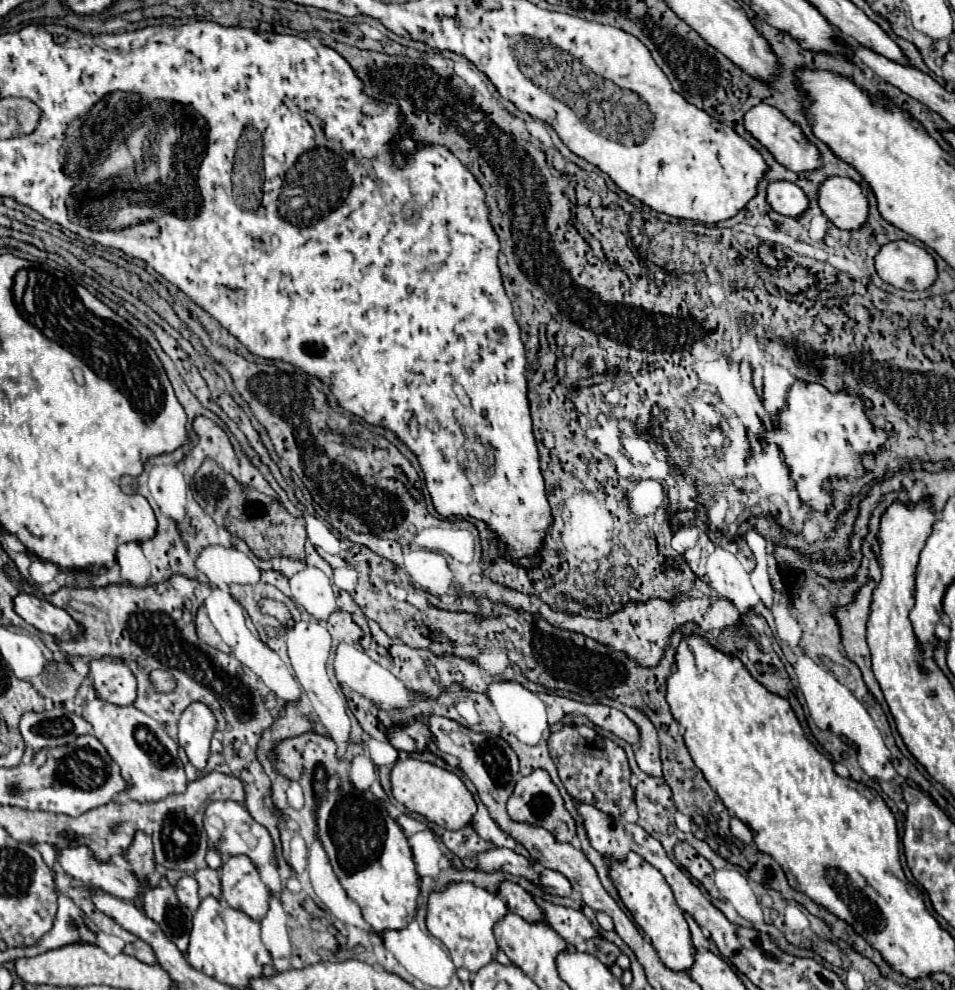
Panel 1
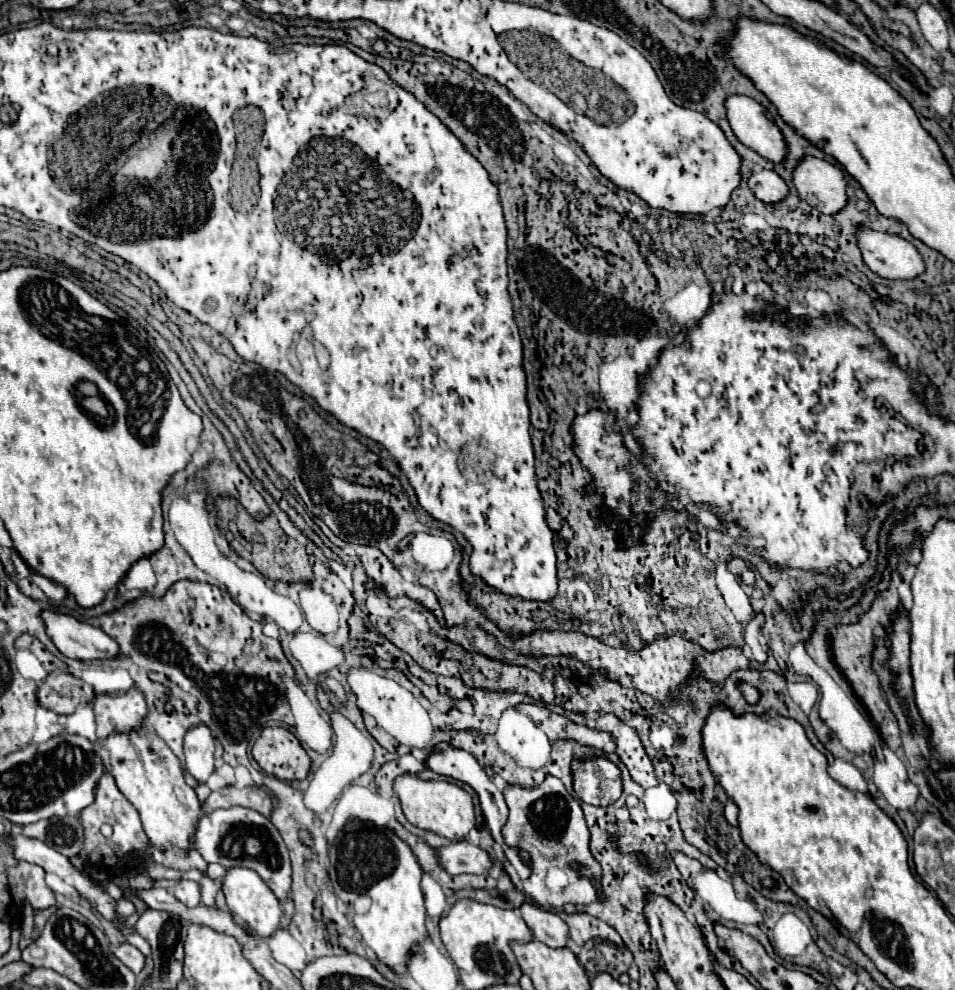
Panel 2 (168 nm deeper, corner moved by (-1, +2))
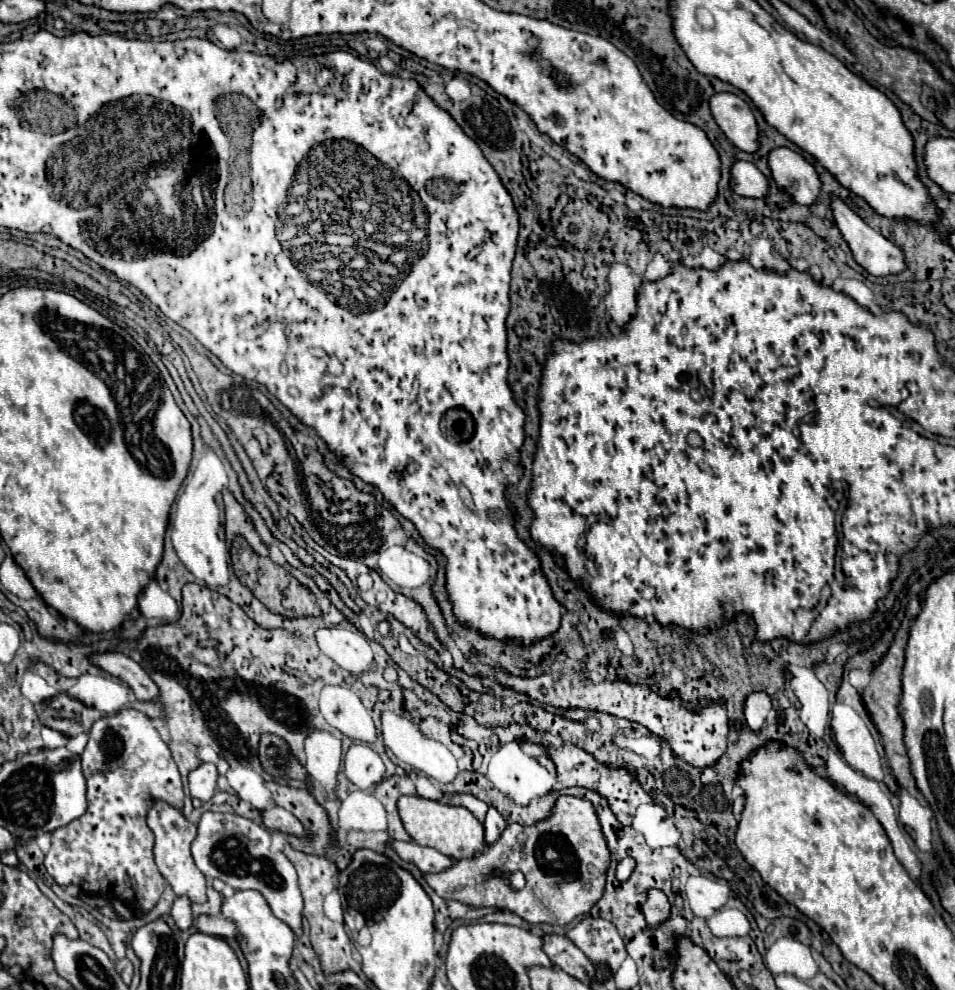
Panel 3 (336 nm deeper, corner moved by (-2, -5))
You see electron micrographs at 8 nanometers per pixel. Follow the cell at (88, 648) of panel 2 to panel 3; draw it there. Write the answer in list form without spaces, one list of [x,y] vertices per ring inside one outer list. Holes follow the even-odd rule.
[[[96,651],[90,655],[90,661],[104,669],[106,673],[122,679],[126,685],[130,685],[136,693],[136,699],[142,701],[150,701],[158,695],[158,689],[154,685],[154,681],[148,677],[148,673],[136,663],[132,661],[128,655],[124,653],[116,653],[116,651]]]

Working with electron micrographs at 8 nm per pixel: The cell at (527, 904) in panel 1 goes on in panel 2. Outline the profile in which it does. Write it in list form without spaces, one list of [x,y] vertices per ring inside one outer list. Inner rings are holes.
[[[531,902],[521,906],[521,916],[531,928],[535,940],[547,944],[549,948],[569,946],[569,926],[559,918],[557,912],[543,910]]]

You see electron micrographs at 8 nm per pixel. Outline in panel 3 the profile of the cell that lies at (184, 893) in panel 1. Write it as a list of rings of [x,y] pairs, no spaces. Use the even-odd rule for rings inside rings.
[[[182,895],[182,897],[176,897],[176,901],[174,901],[174,905],[172,905],[172,911],[170,911],[170,915],[174,917],[174,921],[176,921],[176,925],[180,927],[180,929],[188,929],[190,925],[192,925],[192,911],[190,911],[190,899],[186,897],[186,895]]]

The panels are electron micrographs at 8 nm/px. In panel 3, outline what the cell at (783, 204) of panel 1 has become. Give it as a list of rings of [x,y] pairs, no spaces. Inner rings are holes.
[[[736,161],[732,165],[732,189],[742,197],[762,199],[768,193],[768,179],[748,161]]]

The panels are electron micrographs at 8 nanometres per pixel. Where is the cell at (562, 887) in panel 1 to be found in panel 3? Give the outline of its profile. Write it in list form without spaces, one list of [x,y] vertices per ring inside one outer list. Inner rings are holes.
[[[490,807],[486,821],[484,821],[484,829],[486,829],[486,841],[488,843],[494,843],[500,837],[500,833],[506,829],[506,819],[498,813],[498,809]]]

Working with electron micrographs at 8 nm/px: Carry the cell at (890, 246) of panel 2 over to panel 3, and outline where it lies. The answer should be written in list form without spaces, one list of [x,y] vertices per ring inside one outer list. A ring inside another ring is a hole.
[[[832,199],[832,211],[834,211],[834,219],[836,225],[842,233],[842,237],[846,239],[854,259],[858,265],[862,265],[868,273],[876,275],[876,277],[886,277],[886,275],[898,275],[904,271],[906,263],[904,263],[904,253],[900,251],[900,247],[896,247],[892,241],[888,241],[884,235],[876,233],[872,227],[868,227],[844,201],[840,199]]]

